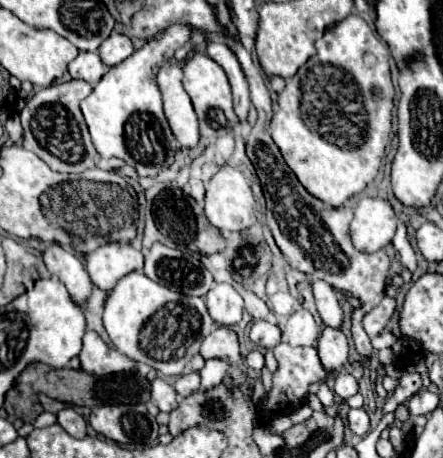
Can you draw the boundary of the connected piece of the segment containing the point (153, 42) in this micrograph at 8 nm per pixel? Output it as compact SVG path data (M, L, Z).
M175 23L159 37L149 39L123 63L111 67L101 81L93 87L91 95L81 101L81 111L89 127L97 153L105 159L117 157L131 165L139 177L157 177L159 171L173 163L173 155L179 149L175 135L163 113L163 99L157 85L157 71L175 49L191 41L193 27L187 23Z

